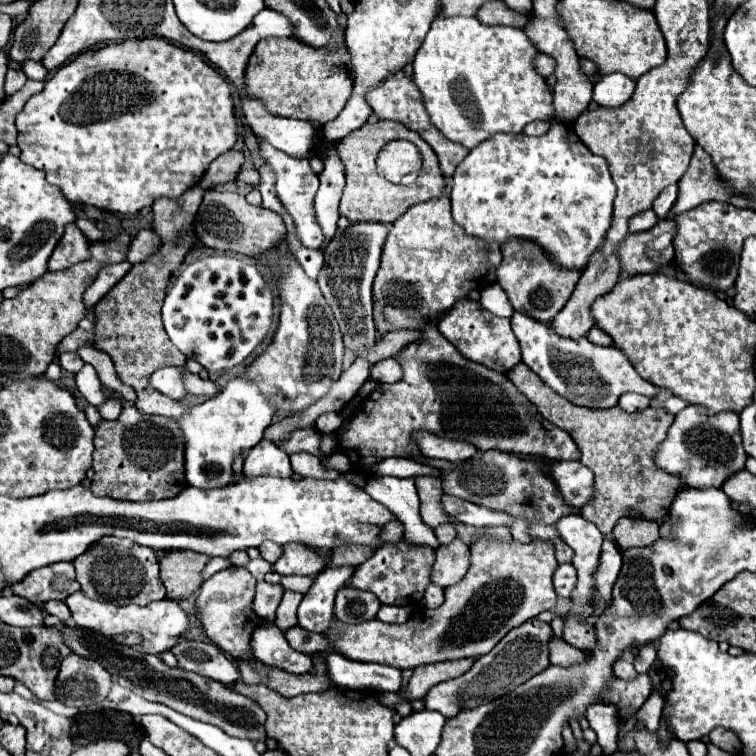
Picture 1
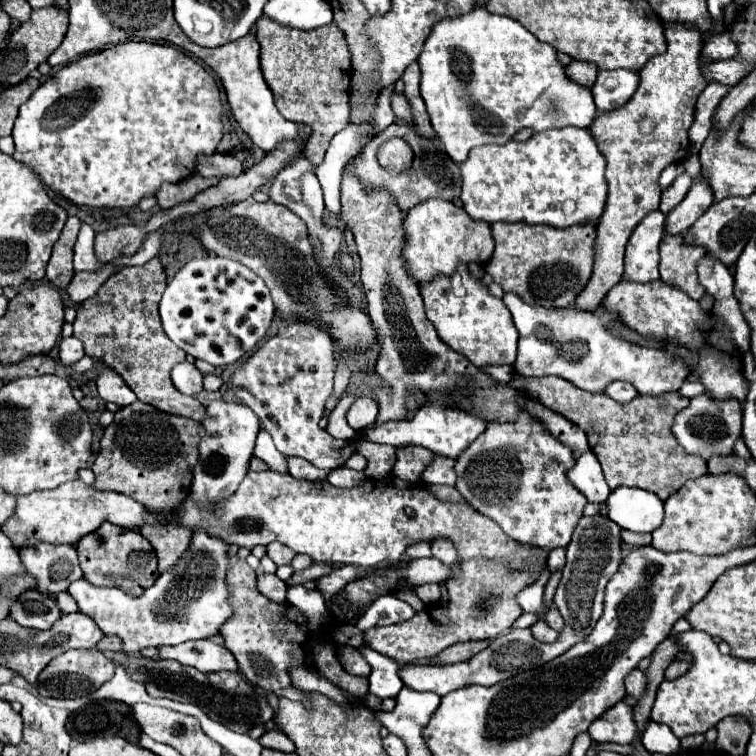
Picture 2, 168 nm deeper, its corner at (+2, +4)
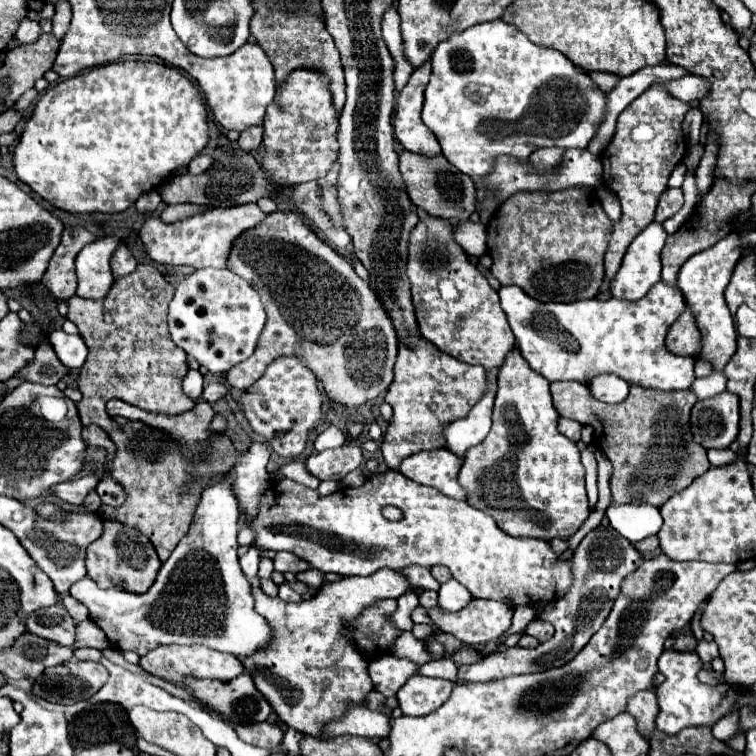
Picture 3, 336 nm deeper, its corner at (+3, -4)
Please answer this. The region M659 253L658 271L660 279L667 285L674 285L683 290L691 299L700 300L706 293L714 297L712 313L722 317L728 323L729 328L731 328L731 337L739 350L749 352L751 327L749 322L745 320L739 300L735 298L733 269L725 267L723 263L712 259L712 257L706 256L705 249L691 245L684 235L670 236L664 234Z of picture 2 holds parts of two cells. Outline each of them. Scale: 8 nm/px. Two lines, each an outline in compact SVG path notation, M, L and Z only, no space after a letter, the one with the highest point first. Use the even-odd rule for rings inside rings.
M664 234L659 253L660 279L683 290L691 299L700 300L706 291L699 284L697 265L700 258L706 257L705 249L691 245L684 235Z
M706 256L700 258L697 274L699 284L703 285L708 295L714 297L712 313L722 317L728 323L731 328L731 337L739 350L749 352L751 327L745 320L739 300L735 298L733 269Z

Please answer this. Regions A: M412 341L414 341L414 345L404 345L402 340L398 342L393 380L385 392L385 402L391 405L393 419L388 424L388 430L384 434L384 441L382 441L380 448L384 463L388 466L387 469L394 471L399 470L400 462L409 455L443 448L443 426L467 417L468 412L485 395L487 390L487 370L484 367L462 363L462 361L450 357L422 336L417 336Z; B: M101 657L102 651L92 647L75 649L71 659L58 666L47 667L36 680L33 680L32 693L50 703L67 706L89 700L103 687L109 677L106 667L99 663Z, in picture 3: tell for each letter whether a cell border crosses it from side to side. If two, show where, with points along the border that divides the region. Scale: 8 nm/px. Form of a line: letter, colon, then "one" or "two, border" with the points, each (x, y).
A: one
B: two, border (73, 657), (86, 660), (98, 662)

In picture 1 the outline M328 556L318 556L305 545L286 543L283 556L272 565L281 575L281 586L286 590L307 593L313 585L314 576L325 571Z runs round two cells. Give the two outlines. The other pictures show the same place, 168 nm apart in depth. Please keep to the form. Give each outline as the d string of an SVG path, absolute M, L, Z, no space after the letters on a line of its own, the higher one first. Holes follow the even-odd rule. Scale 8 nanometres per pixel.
M286 543L283 556L272 565L279 575L299 575L314 577L325 571L328 556L318 556L305 545Z
M284 575L281 577L281 586L286 590L297 591L301 594L307 593L313 585L314 577L299 575Z

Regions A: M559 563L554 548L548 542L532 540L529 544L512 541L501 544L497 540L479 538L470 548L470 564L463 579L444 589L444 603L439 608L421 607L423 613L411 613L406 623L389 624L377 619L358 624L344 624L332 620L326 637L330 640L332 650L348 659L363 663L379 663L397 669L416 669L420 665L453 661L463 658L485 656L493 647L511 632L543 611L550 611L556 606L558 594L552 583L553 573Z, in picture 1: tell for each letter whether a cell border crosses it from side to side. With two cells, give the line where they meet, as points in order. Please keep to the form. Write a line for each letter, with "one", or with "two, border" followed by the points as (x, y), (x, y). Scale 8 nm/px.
A: one

